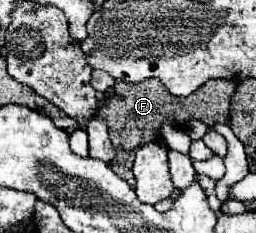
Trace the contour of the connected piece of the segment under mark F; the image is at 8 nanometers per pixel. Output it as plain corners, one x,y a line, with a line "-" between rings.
213,79
201,85
197,93
191,93
189,97
171,97
167,89
157,81
141,81
135,85
129,83
117,83
111,97
97,109
97,115
107,121
109,135
115,147
115,159
109,163
109,167
123,177
131,187
135,187
135,175
131,171
133,167
133,151
149,141
161,139
161,125
173,125
177,129
183,129
191,119
199,119
207,123
209,127
217,123
229,121
229,107
231,107
231,95
233,95
233,83
225,79

